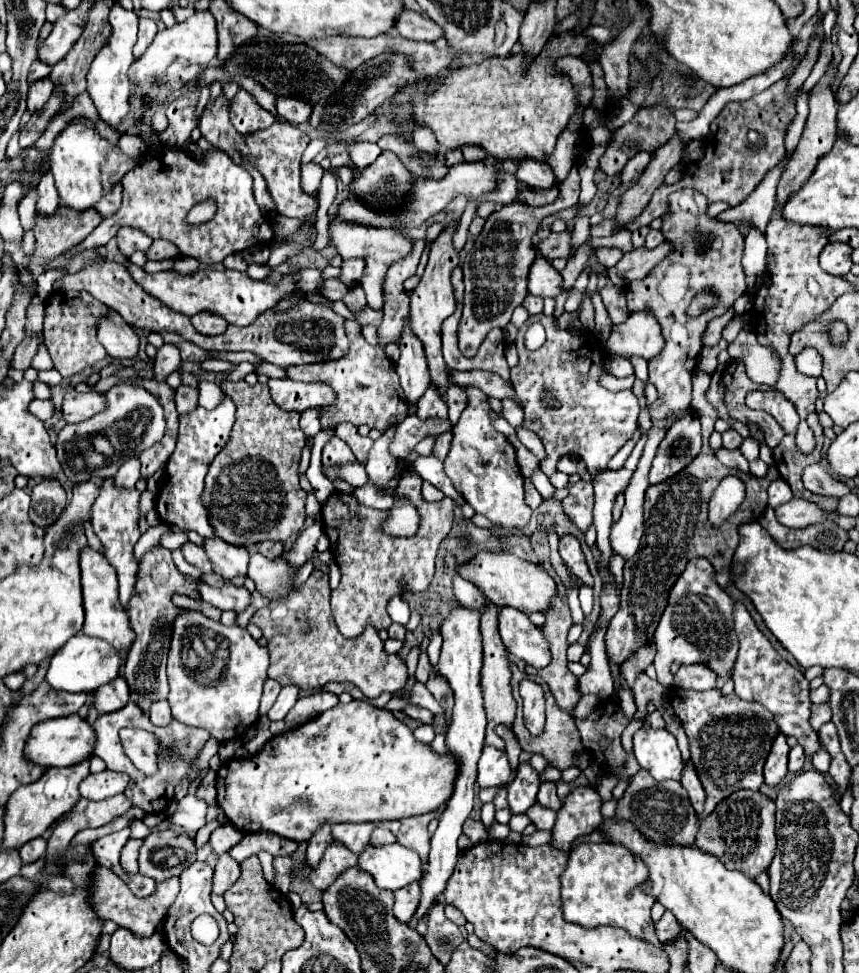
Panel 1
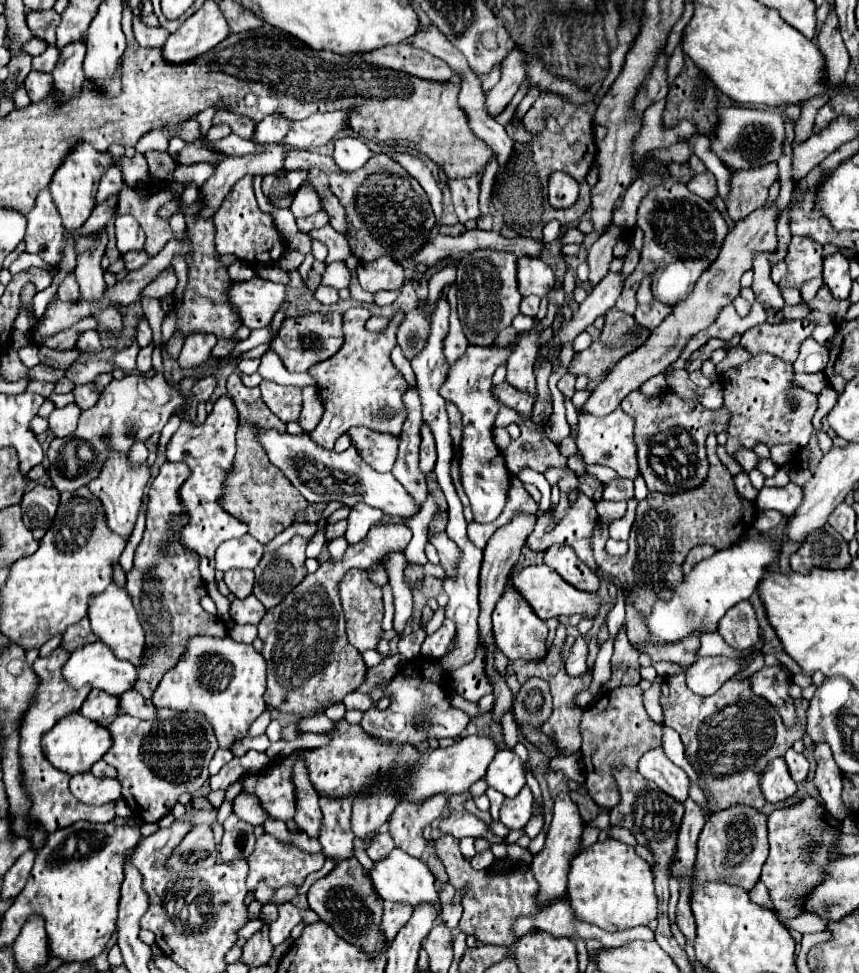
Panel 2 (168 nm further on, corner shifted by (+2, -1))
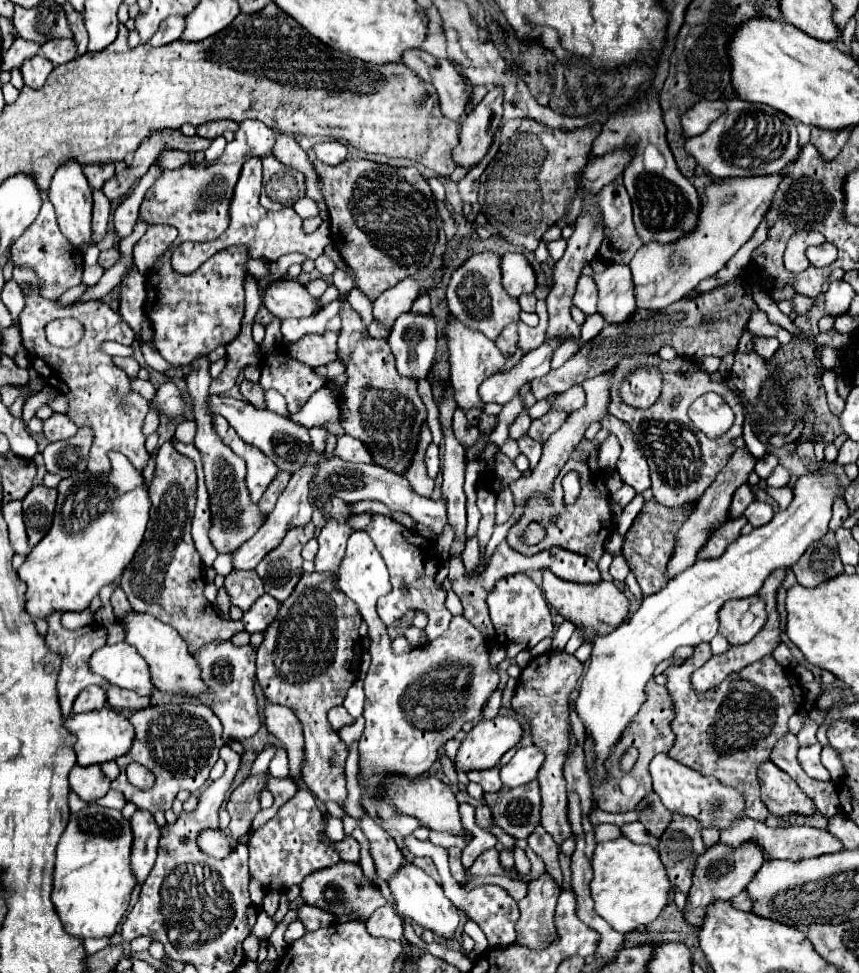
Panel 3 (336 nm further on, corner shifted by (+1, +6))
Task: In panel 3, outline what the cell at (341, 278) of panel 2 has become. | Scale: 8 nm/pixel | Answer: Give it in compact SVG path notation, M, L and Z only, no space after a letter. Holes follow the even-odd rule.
M336 268L336 272L334 272L334 286L340 290L340 294L344 294L344 292L348 292L352 286L354 286L354 282L350 280L350 276L346 274L346 270L342 270L342 268Z

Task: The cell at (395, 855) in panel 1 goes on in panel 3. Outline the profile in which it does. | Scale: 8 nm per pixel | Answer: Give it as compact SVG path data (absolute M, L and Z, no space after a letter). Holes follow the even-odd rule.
M402 864L402 868L398 868L398 872L394 872L394 876L390 876L388 880L388 888L394 896L396 902L396 910L404 916L410 918L412 922L432 930L438 936L446 936L452 938L458 922L460 922L460 914L458 908L452 904L452 900L448 900L444 896L442 886L432 880L422 868L414 866L414 864Z

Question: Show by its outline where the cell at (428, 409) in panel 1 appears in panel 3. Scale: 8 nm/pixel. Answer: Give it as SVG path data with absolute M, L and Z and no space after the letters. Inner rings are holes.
M434 442L426 450L426 468L428 468L428 476L436 478L438 470L440 470L440 458L438 458L438 446Z

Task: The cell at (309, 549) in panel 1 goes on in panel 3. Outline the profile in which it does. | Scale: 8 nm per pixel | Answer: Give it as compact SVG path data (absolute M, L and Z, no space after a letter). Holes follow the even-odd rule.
M312 522L306 526L296 526L284 536L282 544L270 550L262 558L262 564L258 564L256 572L260 580L264 580L264 590L278 602L284 602L298 584L302 576L300 552L304 544L314 536L316 526Z

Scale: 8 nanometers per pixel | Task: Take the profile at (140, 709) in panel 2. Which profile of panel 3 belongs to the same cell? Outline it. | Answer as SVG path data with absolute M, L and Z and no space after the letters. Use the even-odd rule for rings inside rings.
M110 686L106 690L108 694L108 704L110 708L114 710L130 710L130 712L136 712L136 710L142 710L142 708L148 708L152 702L146 700L146 696L138 696L136 692L130 692L130 690L122 690L118 686Z

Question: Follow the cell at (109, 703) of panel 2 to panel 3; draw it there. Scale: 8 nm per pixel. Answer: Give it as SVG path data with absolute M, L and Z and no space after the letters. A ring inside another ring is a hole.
M90 686L76 698L72 712L92 712L102 708L106 708L106 690L98 686Z

